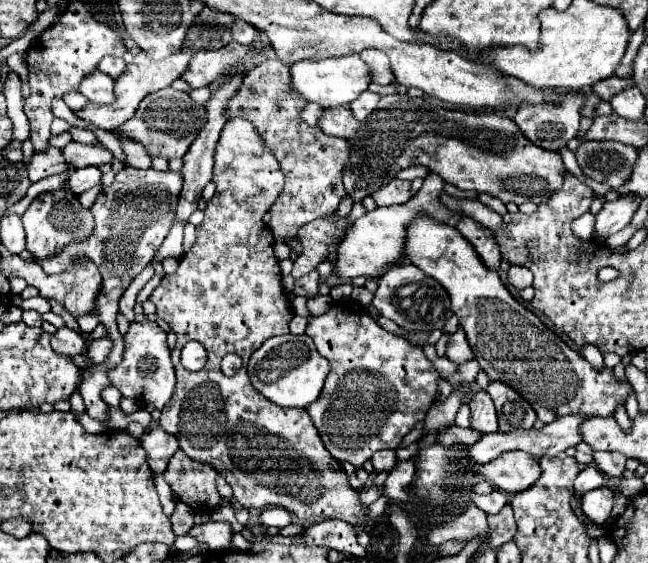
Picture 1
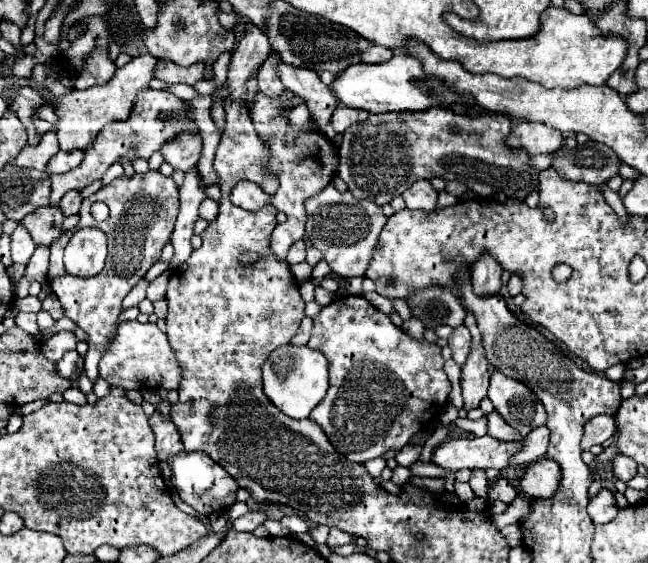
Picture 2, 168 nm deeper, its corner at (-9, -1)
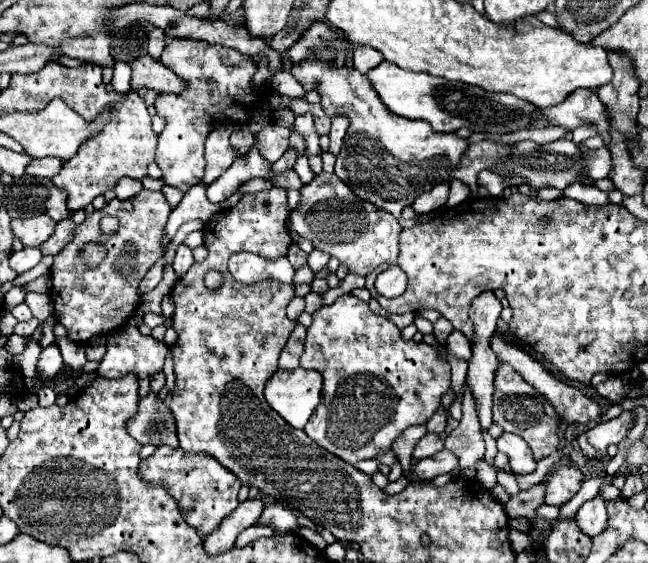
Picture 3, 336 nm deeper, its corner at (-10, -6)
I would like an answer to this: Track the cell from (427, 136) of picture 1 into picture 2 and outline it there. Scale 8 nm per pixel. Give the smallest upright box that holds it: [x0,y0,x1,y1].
[339,106,539,206]

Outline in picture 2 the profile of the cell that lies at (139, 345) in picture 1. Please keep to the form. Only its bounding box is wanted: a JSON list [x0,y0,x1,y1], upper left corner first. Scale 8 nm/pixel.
[99,320,181,390]

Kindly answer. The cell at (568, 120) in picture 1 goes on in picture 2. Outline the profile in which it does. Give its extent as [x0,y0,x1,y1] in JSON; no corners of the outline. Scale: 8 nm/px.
[507,122,563,154]

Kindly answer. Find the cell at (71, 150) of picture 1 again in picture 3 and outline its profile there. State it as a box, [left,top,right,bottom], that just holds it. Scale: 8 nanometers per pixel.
[26,157,62,177]

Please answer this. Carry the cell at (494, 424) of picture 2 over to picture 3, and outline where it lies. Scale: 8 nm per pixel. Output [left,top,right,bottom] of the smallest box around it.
[496,433,536,475]

